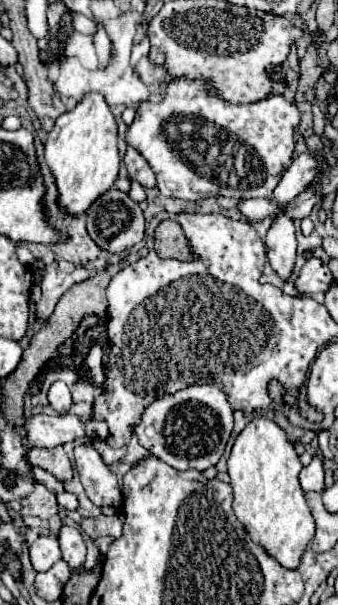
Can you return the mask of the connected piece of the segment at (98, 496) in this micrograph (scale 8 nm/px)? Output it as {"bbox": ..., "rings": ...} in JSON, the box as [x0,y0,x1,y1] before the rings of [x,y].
{"bbox":[75,441,121,507],"rings":[[[91,441],[75,447],[75,465],[81,475],[81,483],[85,487],[87,497],[97,507],[119,507],[121,505],[121,489],[115,473],[101,461],[97,451],[91,449]]]}

